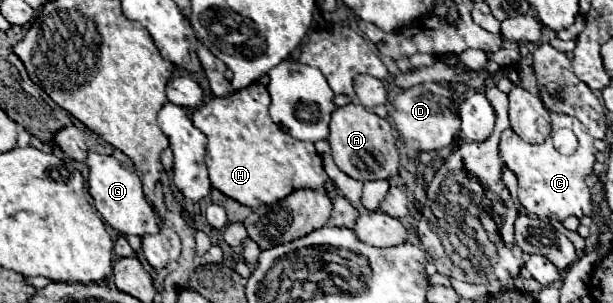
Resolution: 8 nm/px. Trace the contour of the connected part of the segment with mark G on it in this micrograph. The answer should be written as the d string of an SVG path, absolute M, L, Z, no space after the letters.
M89 152L87 156L89 166L89 194L93 196L93 204L97 212L103 216L103 220L113 226L121 234L133 234L133 236L147 236L161 232L161 220L155 214L155 208L147 202L147 196L143 192L143 182L139 174L127 166L123 166L113 156L101 156L95 152Z

